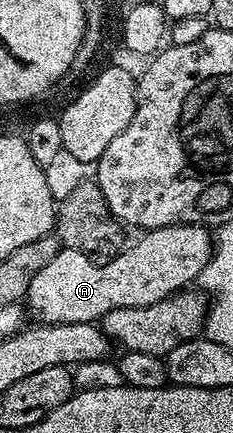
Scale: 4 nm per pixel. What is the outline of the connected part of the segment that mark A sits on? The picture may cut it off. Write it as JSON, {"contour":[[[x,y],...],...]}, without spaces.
{"contour":[[[171,225],[170,227],[158,227],[157,229],[147,230],[141,237],[144,237],[141,241],[136,241],[133,245],[131,242],[127,248],[117,253],[116,256],[101,260],[99,263],[92,259],[86,259],[84,253],[77,249],[57,248],[54,259],[50,259],[50,263],[46,263],[46,267],[42,267],[42,271],[38,271],[38,275],[34,275],[34,279],[30,279],[30,287],[28,288],[26,298],[27,312],[31,316],[33,313],[36,316],[35,320],[37,322],[46,325],[61,325],[62,323],[86,323],[87,321],[96,323],[110,311],[121,309],[122,307],[150,307],[150,303],[158,303],[162,299],[172,296],[174,293],[181,292],[185,287],[191,286],[188,284],[191,281],[193,284],[199,278],[202,267],[206,267],[206,263],[212,257],[214,248],[214,237],[207,225]]]}

